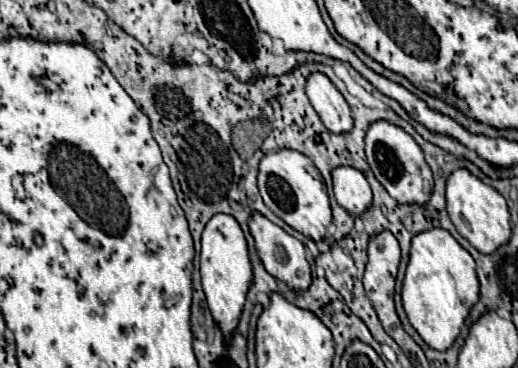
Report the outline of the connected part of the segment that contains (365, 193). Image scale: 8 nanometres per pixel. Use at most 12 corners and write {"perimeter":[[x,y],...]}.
{"perimeter":[[352,167],[332,171],[334,195],[352,217],[372,205],[366,177]]}

